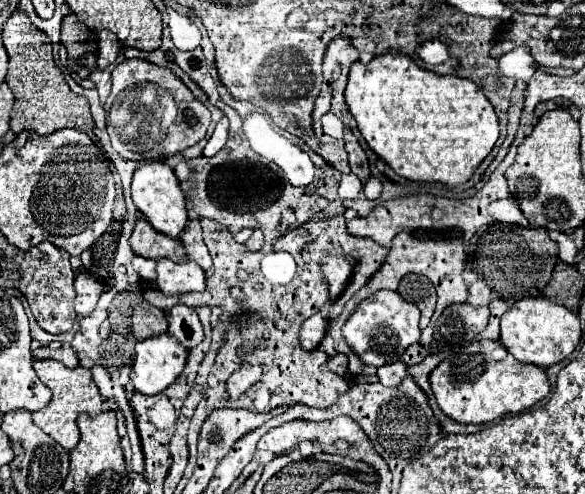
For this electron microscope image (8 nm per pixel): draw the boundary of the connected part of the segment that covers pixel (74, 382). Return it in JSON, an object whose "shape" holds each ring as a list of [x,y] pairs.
{"shape":[[[33,361],[33,369],[37,373],[37,377],[51,389],[53,397],[51,401],[45,405],[45,409],[35,411],[33,413],[33,423],[43,429],[49,437],[53,437],[65,451],[73,451],[73,447],[79,443],[79,429],[77,429],[77,417],[79,413],[87,413],[89,417],[95,417],[101,413],[103,407],[103,397],[93,381],[91,369],[85,367],[75,367],[75,369],[67,369],[63,363],[59,361]]]}

